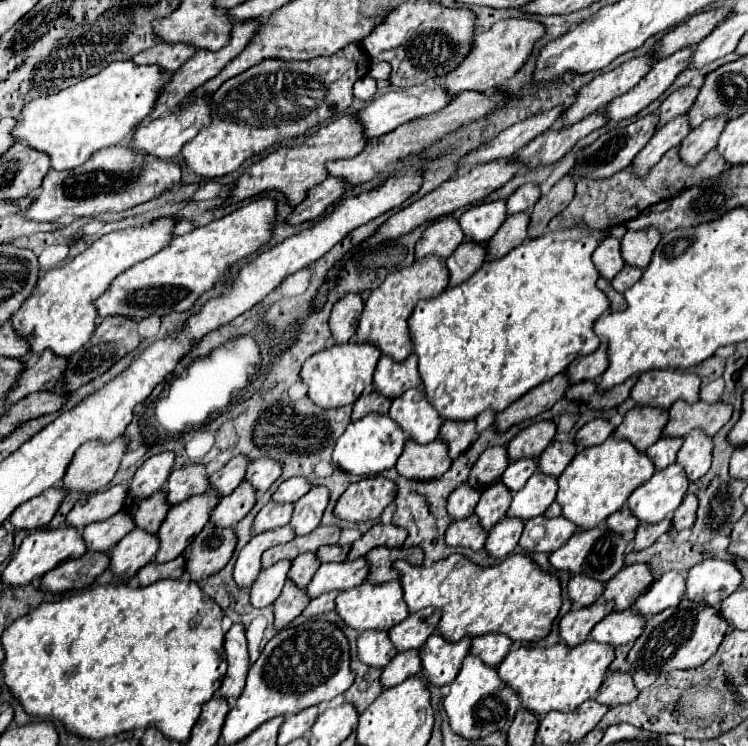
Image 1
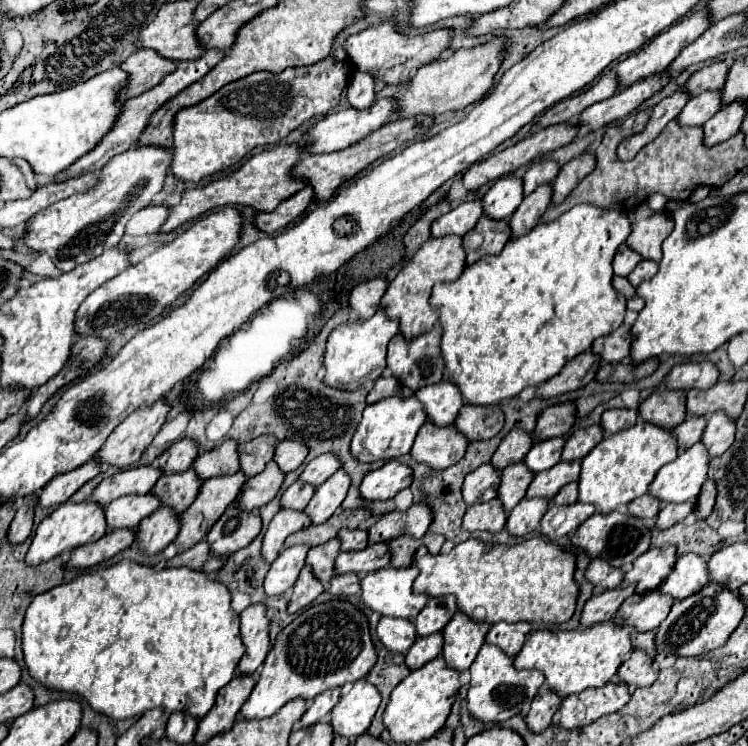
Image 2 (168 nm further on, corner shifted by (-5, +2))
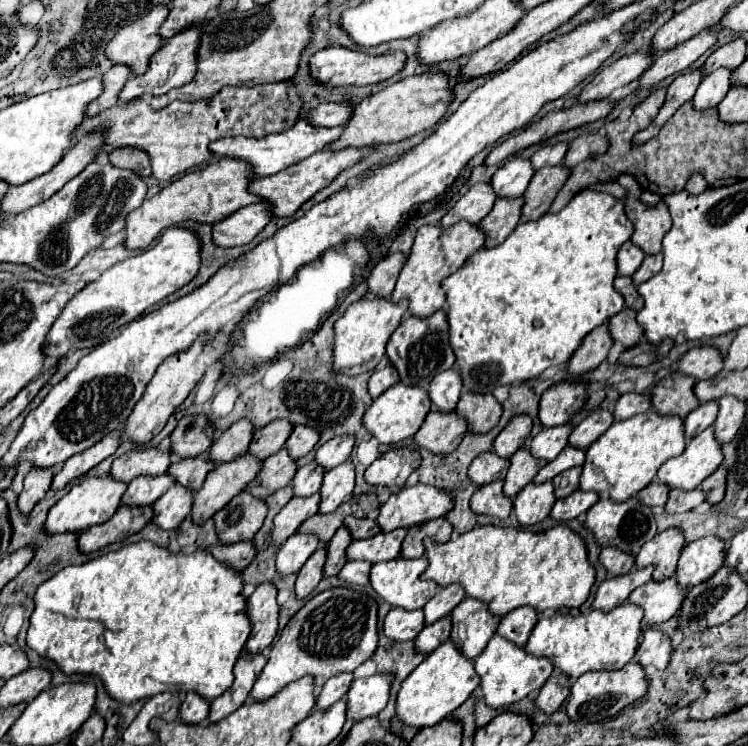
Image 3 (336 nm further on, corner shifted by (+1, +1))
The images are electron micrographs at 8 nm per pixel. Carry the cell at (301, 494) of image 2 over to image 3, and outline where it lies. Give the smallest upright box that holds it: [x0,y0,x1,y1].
[292,461,324,497]

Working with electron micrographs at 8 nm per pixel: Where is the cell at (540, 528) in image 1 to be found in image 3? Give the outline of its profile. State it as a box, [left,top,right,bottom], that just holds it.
[550,493,598,521]

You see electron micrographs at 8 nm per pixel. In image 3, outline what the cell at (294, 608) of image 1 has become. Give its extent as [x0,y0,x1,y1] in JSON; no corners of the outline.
[296,547,324,599]

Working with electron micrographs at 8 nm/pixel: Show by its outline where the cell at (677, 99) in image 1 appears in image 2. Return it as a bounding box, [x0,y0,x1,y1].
[686,60,728,96]

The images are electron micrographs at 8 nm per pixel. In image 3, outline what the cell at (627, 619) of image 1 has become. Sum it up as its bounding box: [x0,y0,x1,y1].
[628,577,684,627]

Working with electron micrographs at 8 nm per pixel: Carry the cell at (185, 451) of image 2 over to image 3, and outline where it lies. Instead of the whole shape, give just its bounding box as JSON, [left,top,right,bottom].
[170,415,214,459]

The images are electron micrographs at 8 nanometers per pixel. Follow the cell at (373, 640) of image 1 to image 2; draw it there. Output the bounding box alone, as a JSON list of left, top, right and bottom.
[376,618,418,652]

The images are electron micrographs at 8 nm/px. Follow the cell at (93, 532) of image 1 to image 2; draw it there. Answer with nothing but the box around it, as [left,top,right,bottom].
[106,494,162,530]

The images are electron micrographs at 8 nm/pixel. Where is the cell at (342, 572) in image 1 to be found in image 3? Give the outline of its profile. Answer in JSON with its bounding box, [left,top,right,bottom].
[346,529,406,563]

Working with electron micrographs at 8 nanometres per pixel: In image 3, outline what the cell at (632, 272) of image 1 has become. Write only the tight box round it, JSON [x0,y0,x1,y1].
[632,253,662,287]

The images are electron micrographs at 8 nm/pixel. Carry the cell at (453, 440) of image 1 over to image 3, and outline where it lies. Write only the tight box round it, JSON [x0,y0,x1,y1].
[456,393,502,433]

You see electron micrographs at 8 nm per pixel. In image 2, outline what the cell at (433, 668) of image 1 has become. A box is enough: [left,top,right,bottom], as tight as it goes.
[442,612,490,672]

